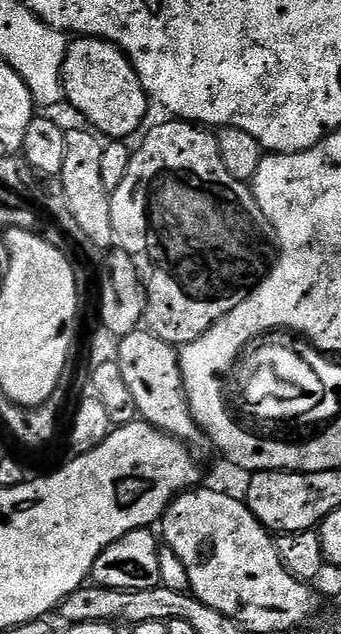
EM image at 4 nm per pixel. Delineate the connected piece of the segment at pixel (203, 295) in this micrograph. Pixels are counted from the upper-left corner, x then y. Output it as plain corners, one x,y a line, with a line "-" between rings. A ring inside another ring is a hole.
169,121
170,123
158,123
150,132
147,130
141,136
142,144
130,156
128,173
124,181
120,181
120,189
116,189
110,196
110,208
112,209
112,229
117,246
132,257
132,261
138,270
138,276
146,290
146,313
144,316
145,330
150,331
160,340
171,345
185,345
196,341
218,319
223,319
240,301
244,301
253,293
254,288
265,279
276,258
276,240
274,227
264,217
264,209
256,201
253,190
243,180
232,177
222,160
222,154
218,148
218,140
207,128
185,121

